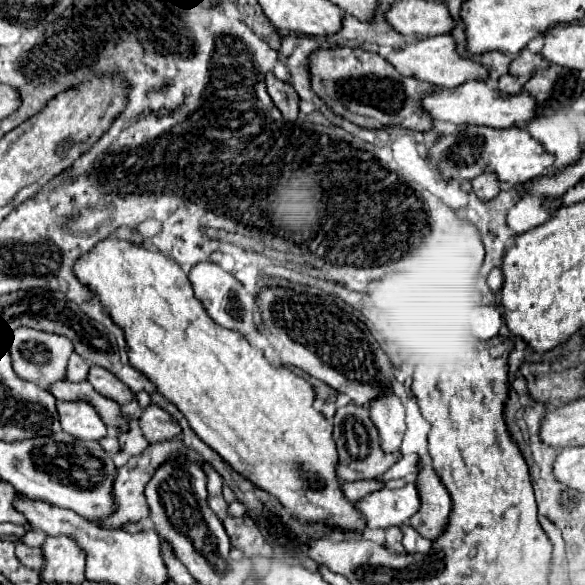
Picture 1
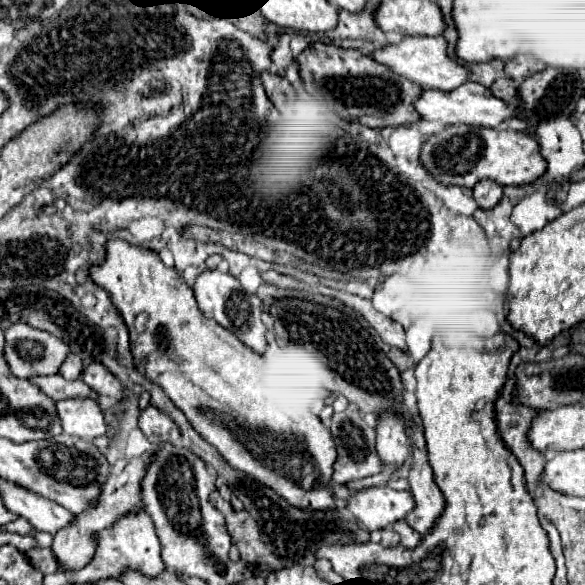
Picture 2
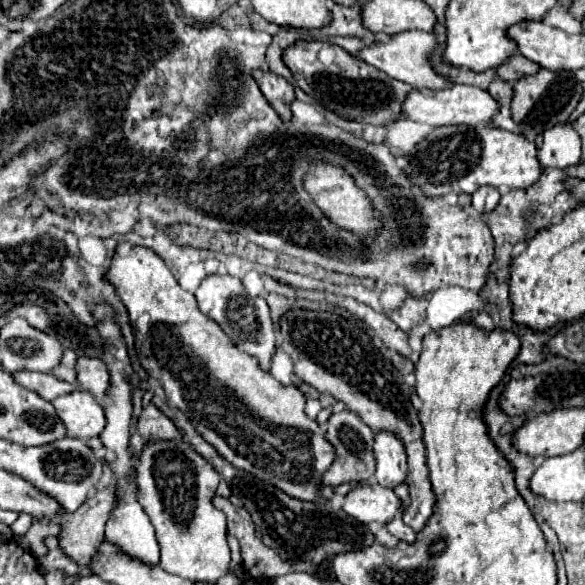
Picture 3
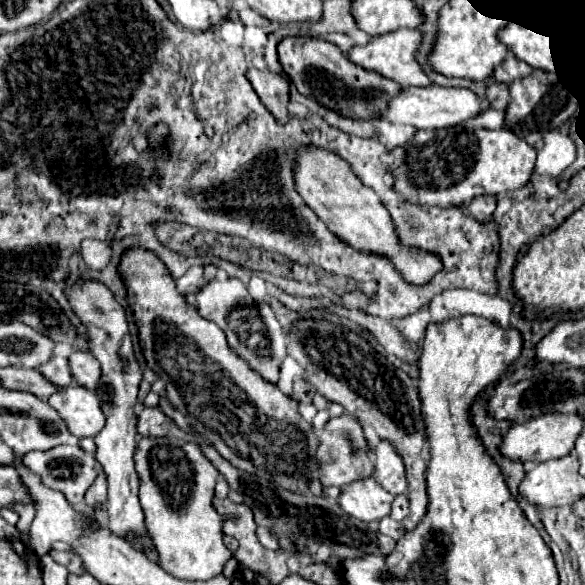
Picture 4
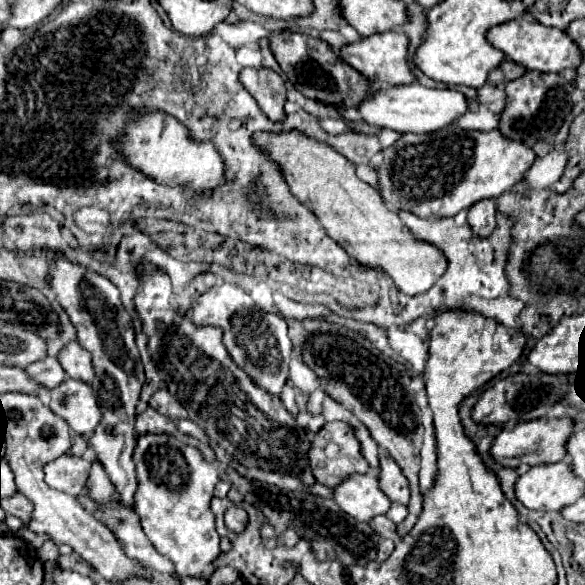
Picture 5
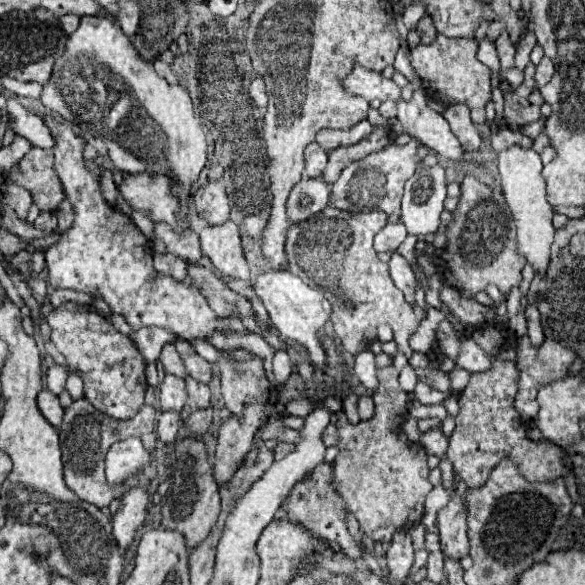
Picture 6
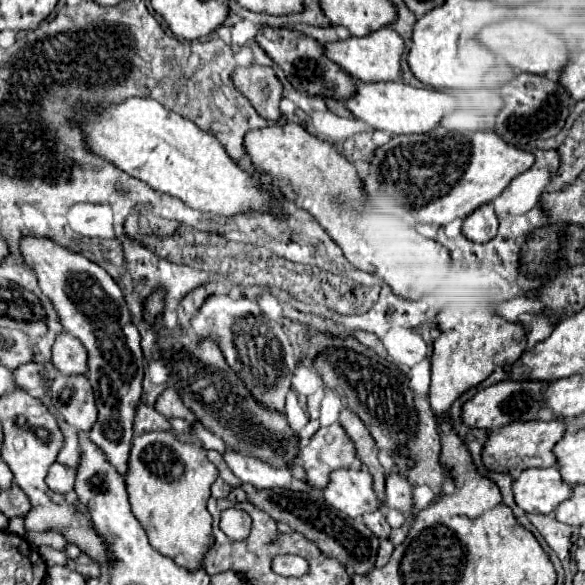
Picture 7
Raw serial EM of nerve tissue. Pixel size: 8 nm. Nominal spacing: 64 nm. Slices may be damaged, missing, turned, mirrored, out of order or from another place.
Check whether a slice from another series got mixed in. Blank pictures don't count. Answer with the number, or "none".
6

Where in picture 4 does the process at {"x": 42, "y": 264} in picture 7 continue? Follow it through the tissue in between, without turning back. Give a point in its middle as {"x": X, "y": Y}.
{"x": 110, "y": 340}

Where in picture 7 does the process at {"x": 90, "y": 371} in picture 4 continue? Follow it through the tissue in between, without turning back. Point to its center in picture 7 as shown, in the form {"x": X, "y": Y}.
{"x": 67, "y": 354}

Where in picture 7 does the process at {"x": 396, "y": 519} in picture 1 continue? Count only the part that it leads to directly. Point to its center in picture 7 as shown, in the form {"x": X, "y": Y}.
{"x": 350, "y": 491}

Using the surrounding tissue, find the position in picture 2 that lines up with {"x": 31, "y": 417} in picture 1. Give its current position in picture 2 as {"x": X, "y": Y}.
{"x": 31, "y": 417}

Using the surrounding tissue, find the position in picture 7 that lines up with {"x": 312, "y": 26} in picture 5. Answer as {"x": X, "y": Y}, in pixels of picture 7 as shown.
{"x": 312, "y": 26}

